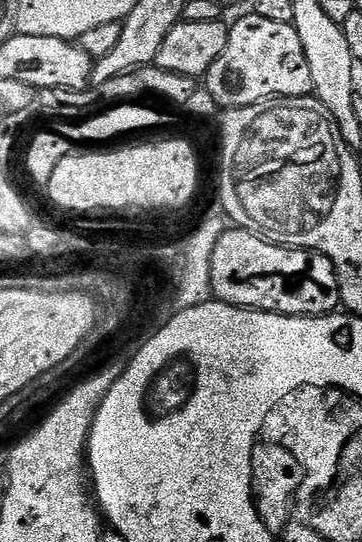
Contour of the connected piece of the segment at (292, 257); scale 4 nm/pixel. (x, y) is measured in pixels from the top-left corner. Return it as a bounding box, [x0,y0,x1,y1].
[212,227,342,317]

